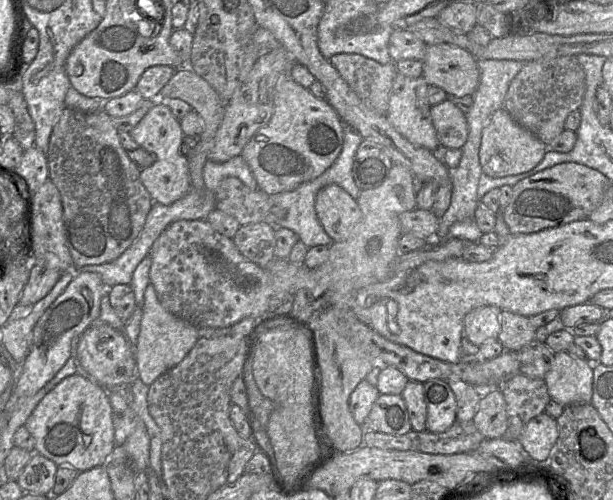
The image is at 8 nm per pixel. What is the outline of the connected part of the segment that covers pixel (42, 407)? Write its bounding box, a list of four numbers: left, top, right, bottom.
[25,374,115,472]

